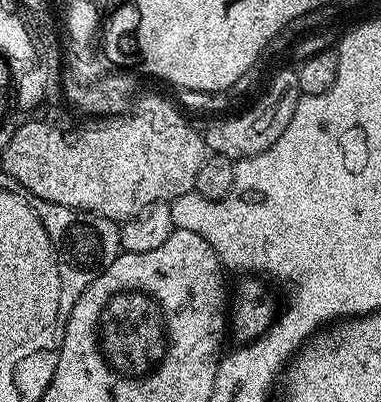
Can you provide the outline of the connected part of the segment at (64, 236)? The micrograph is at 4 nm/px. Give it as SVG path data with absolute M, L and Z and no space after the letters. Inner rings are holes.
M32 197L31 203L50 235L50 243L56 249L58 279L62 283L58 315L61 319L67 319L86 287L90 287L90 283L94 283L94 279L98 279L98 275L102 275L102 271L106 271L106 267L110 267L110 263L114 263L114 259L120 256L120 225L97 213L62 207L37 197Z

